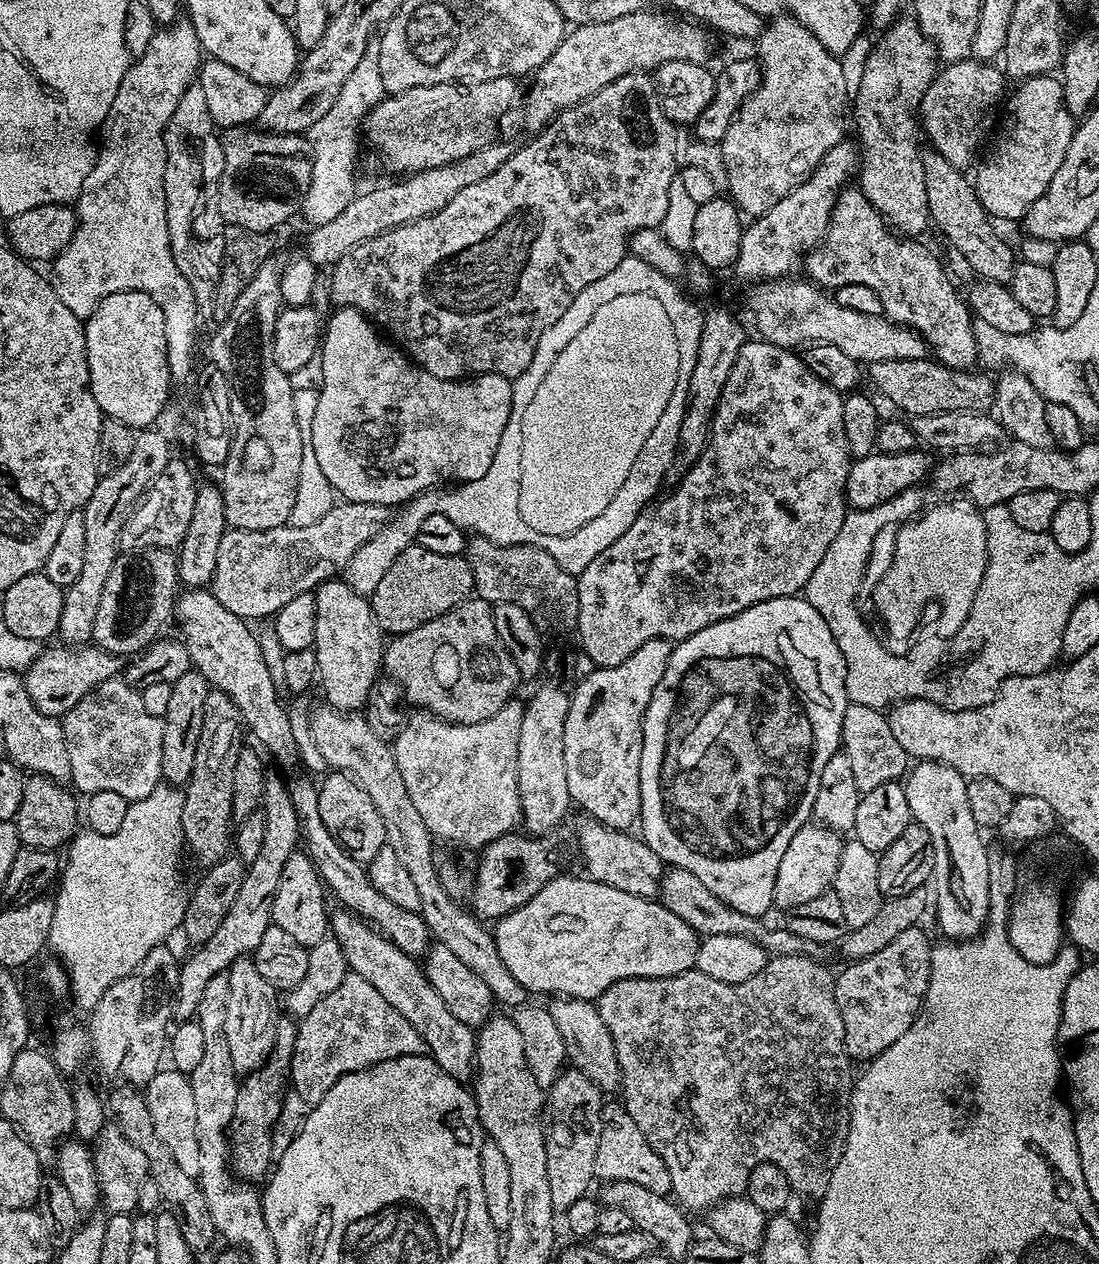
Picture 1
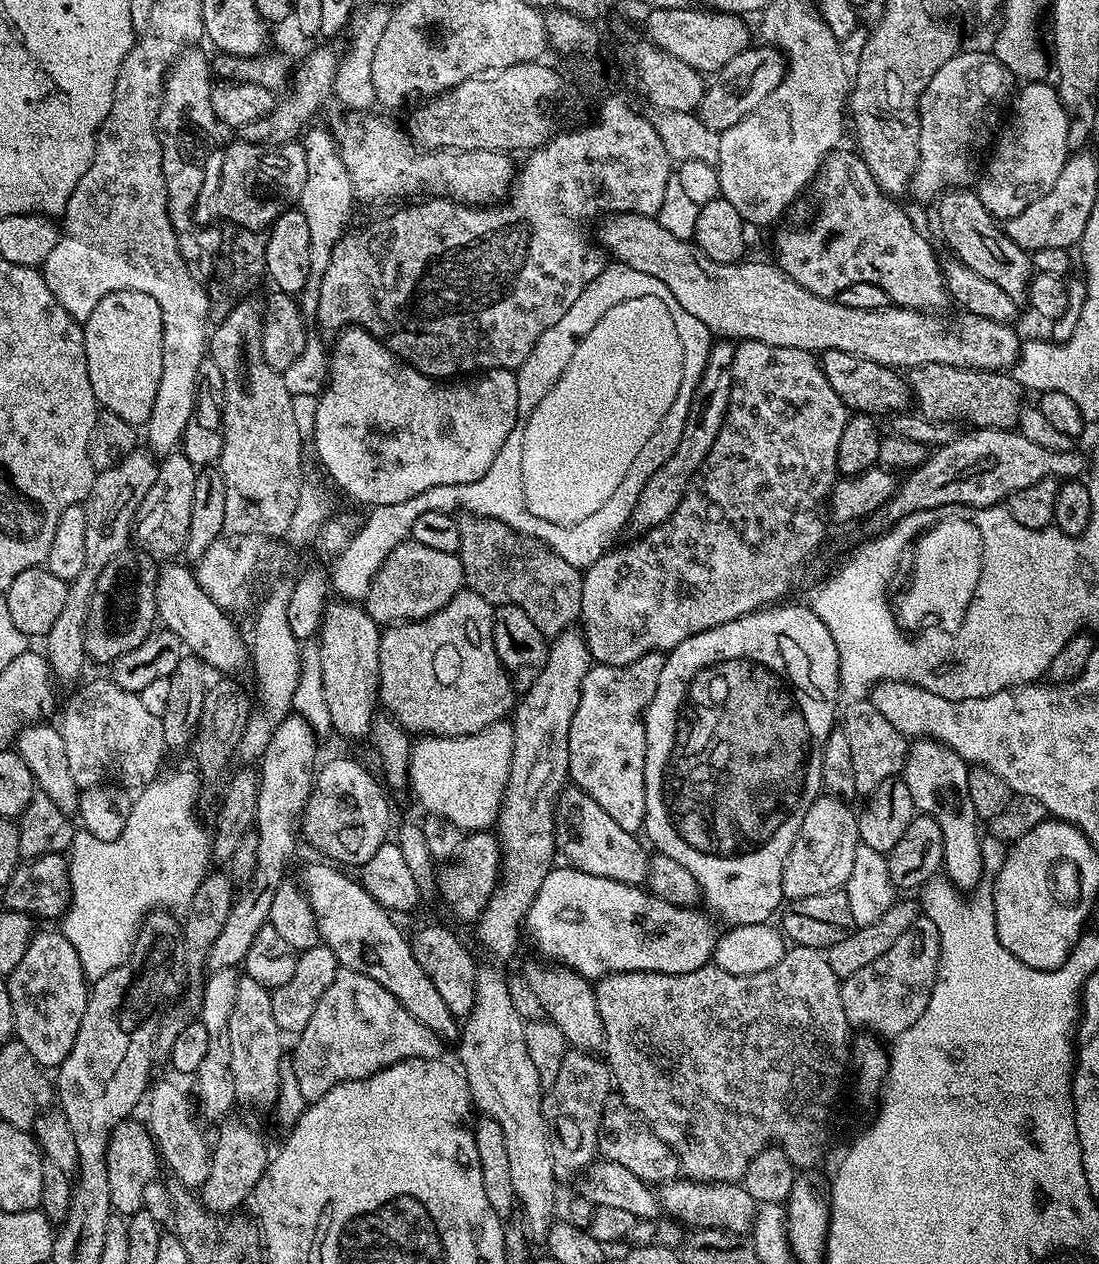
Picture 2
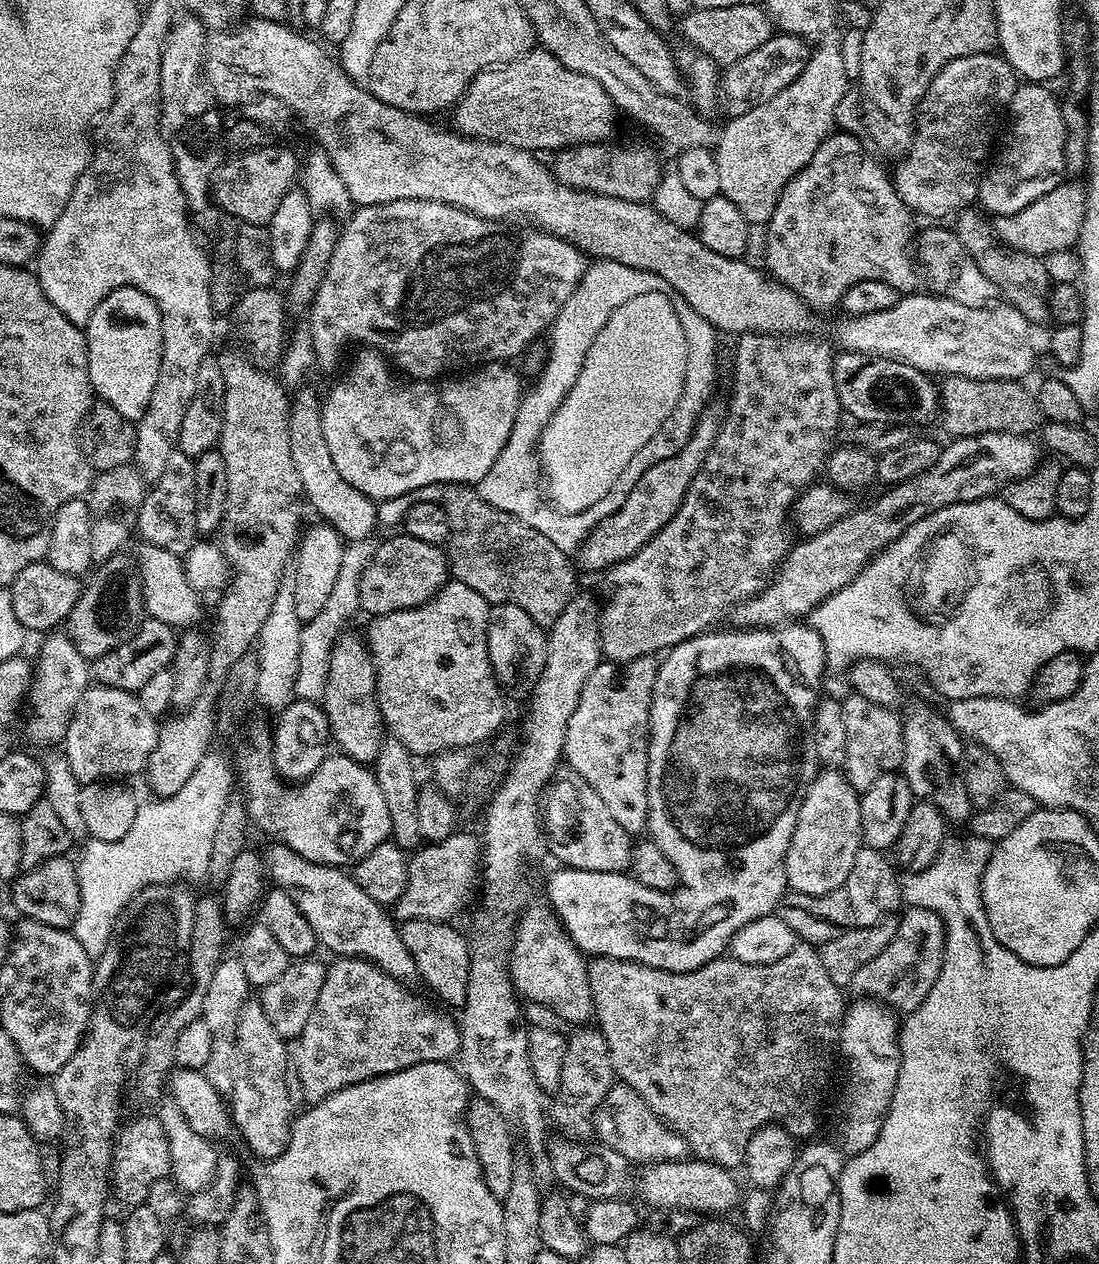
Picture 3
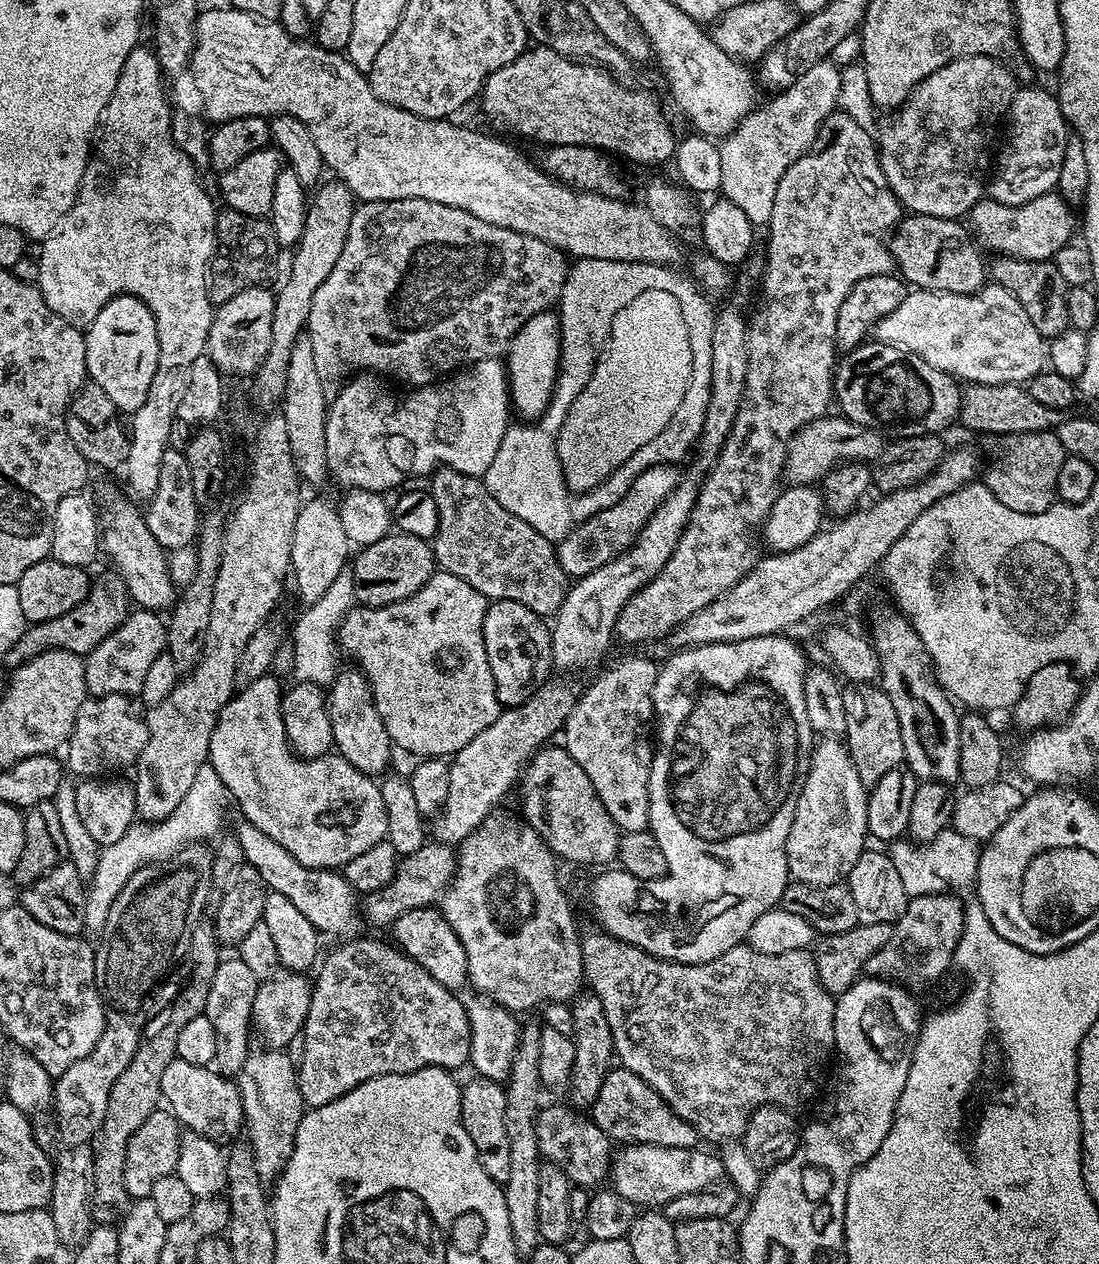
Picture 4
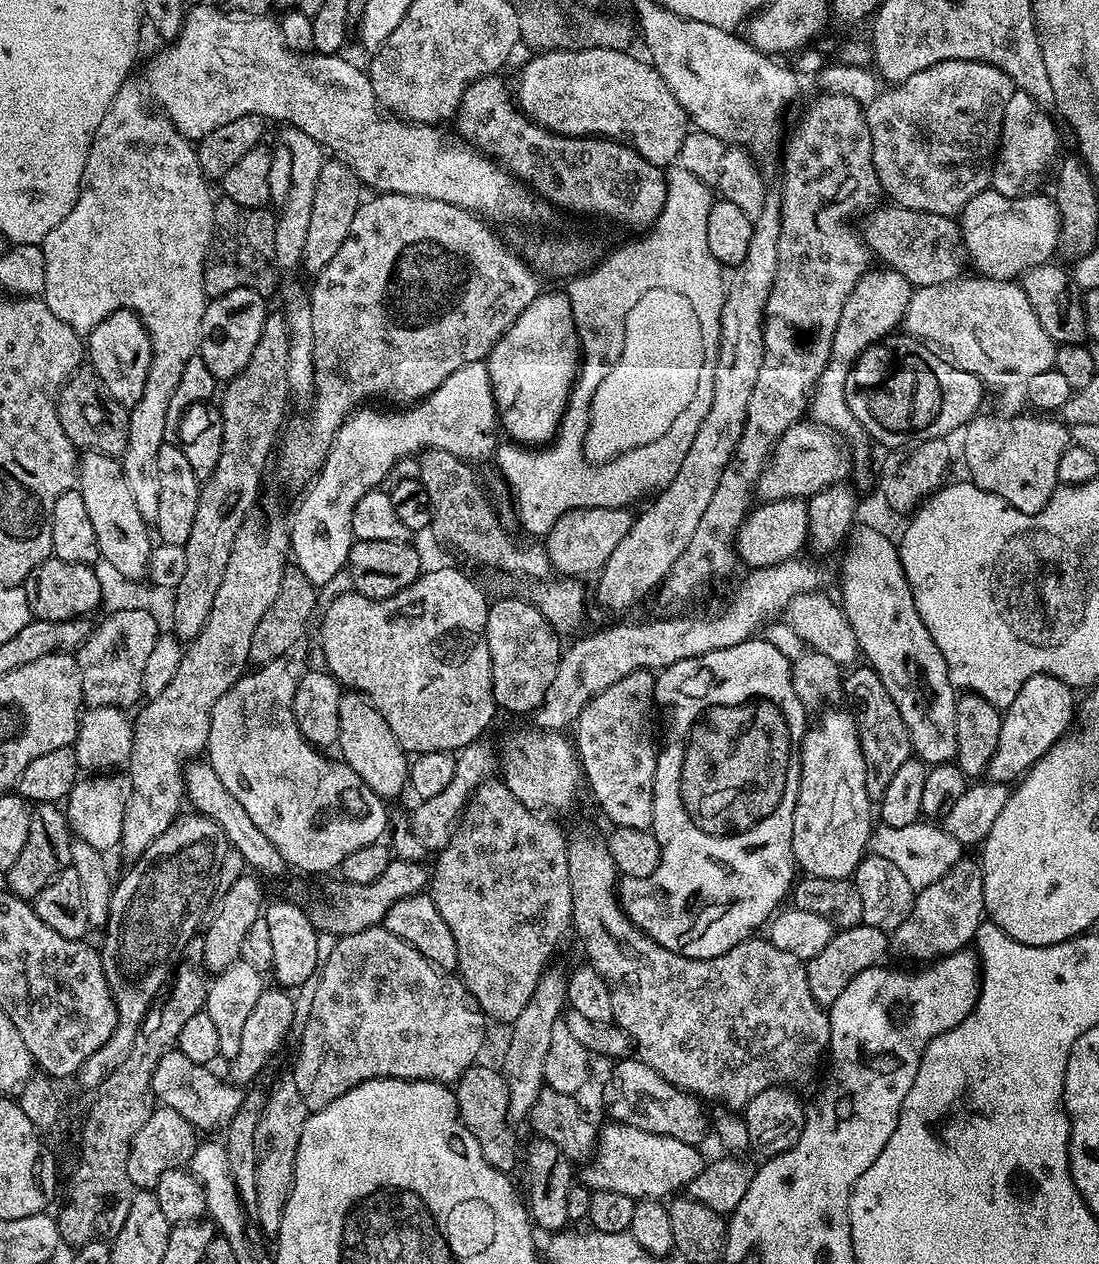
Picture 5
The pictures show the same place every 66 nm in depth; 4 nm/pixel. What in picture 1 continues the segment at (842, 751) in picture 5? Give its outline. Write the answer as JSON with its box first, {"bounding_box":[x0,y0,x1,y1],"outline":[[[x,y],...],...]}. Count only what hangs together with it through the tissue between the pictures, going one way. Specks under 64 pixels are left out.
{"bounding_box":[773,822,844,910],"outline":[[[815,822],[803,824],[798,834],[790,838],[790,846],[786,846],[782,862],[778,862],[778,878],[774,878],[773,905],[777,909],[780,907],[791,910],[794,906],[802,906],[802,902],[810,902],[810,898],[818,898],[818,894],[829,891],[836,882],[838,862],[842,858],[844,845],[841,833]]]}

